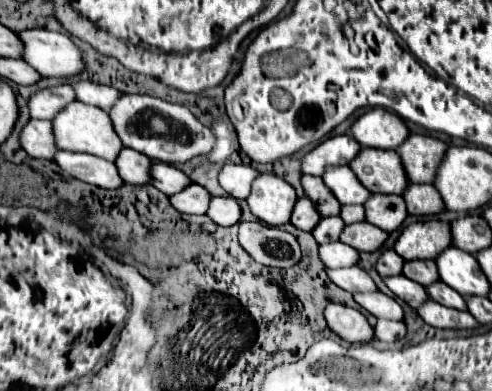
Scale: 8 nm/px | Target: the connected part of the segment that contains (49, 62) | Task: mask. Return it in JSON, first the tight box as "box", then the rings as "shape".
{"box":[17,30,83,76],"shape":[[[23,30],[17,32],[21,40],[21,58],[41,76],[75,76],[83,68],[79,48],[63,32],[51,30]]]}

